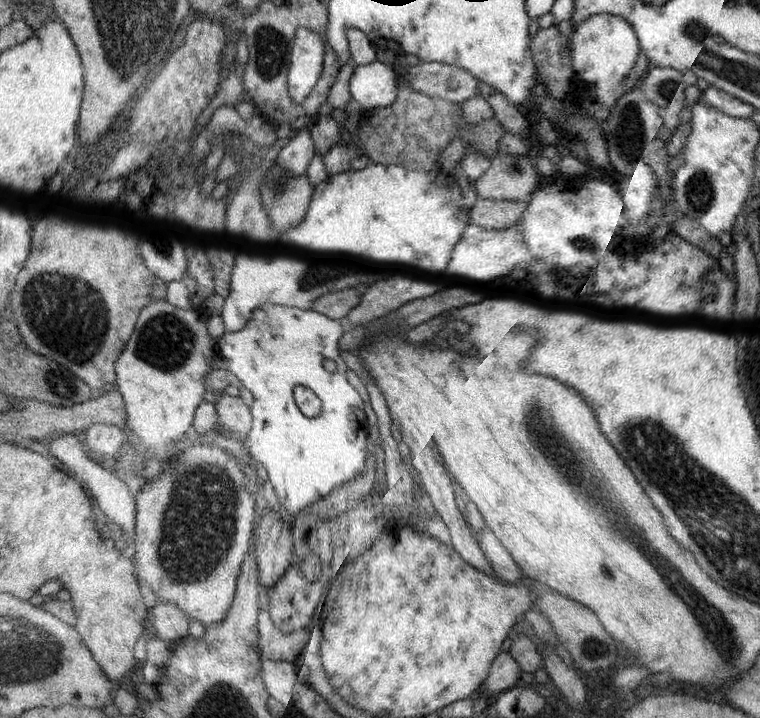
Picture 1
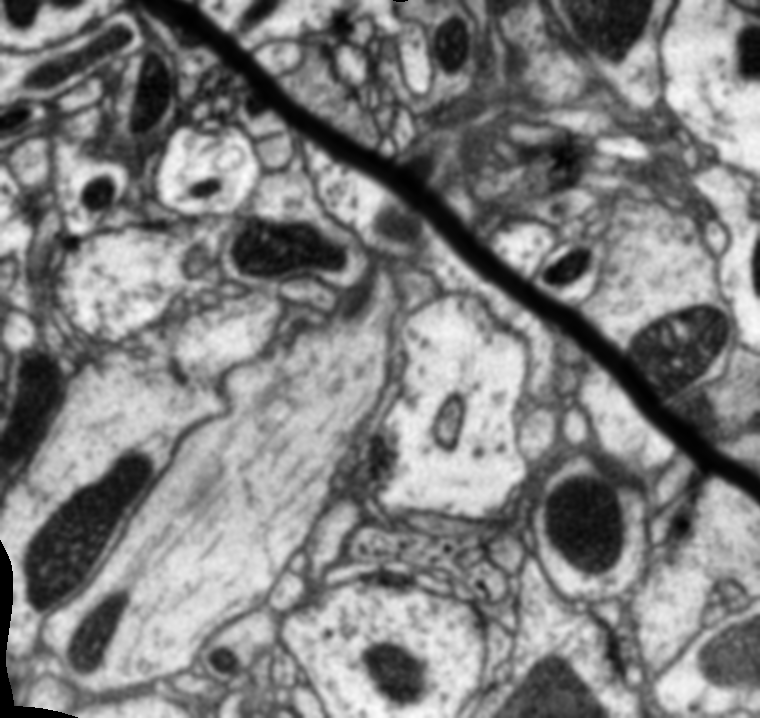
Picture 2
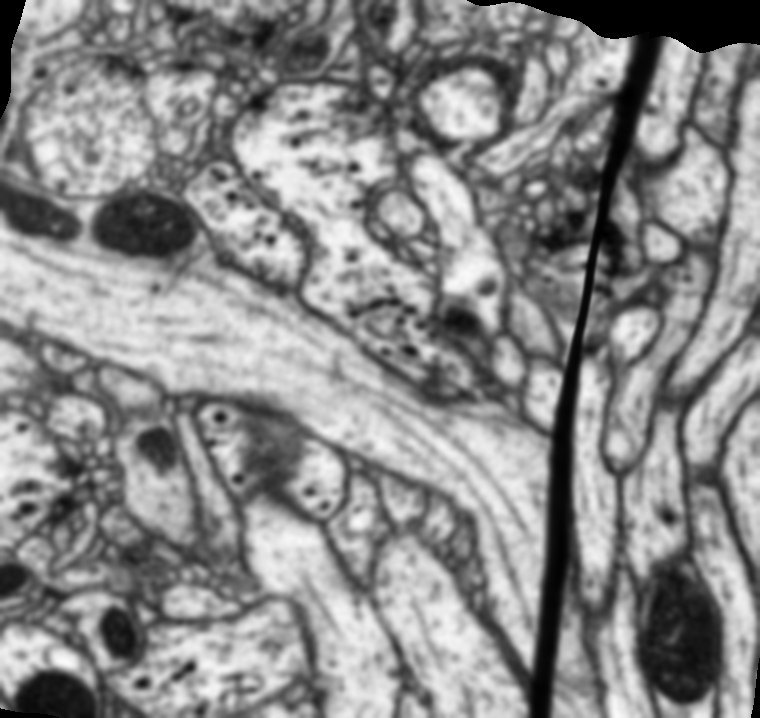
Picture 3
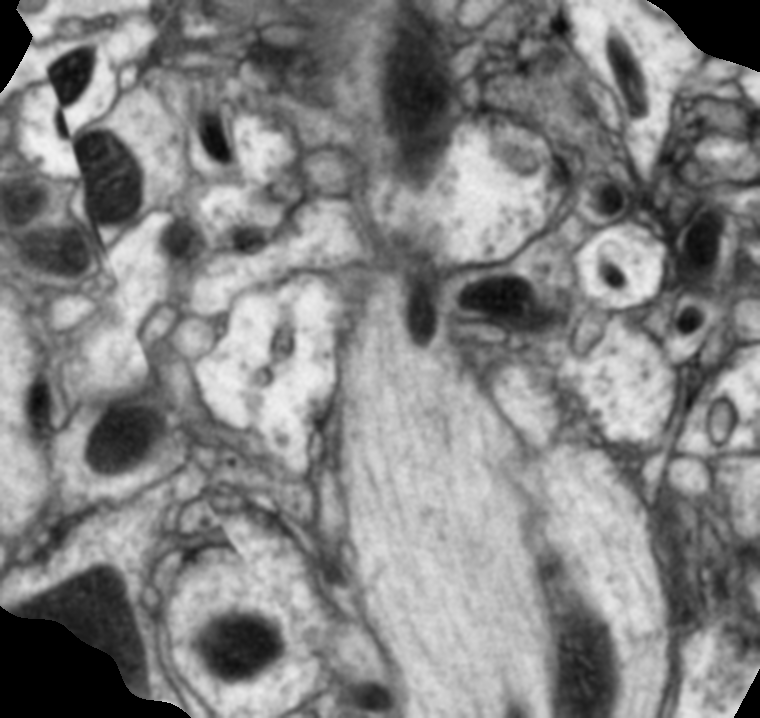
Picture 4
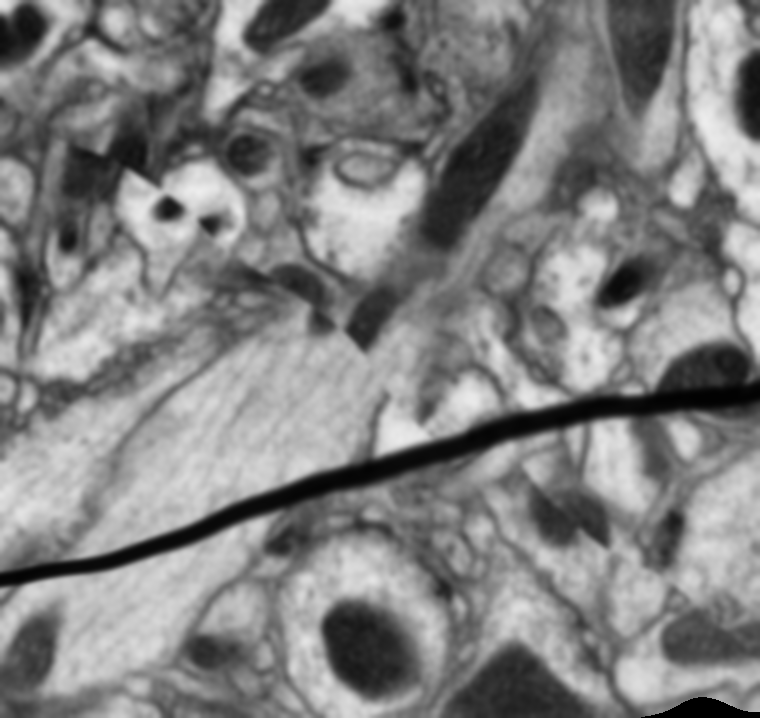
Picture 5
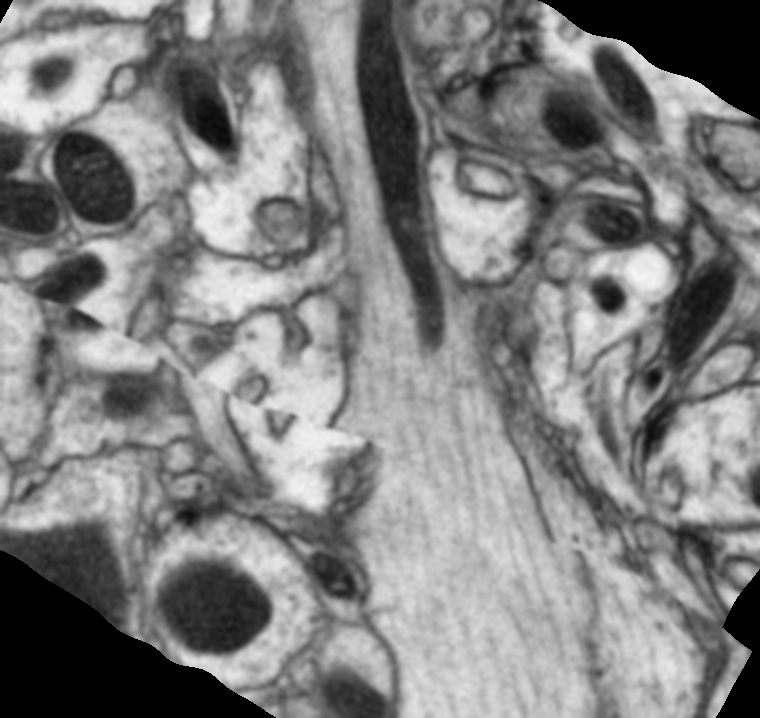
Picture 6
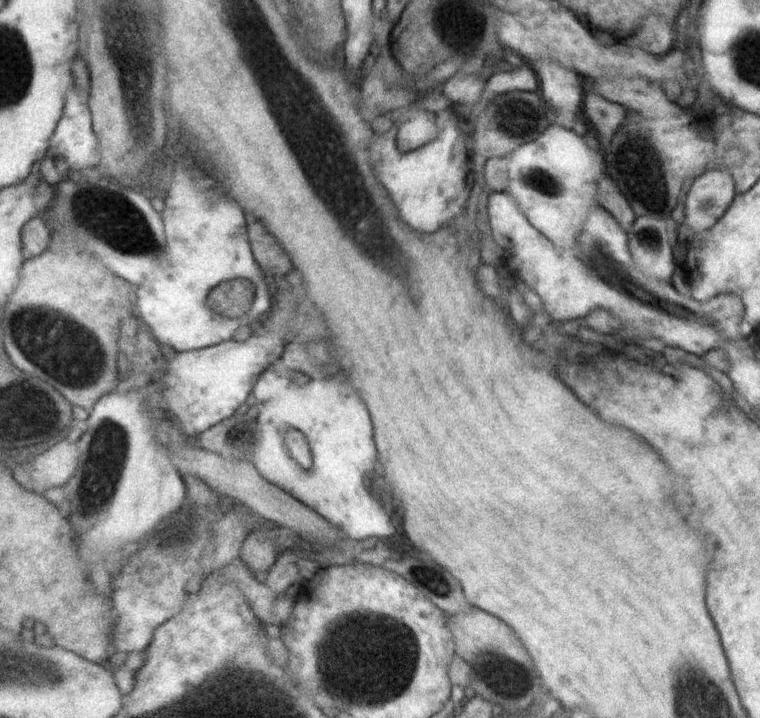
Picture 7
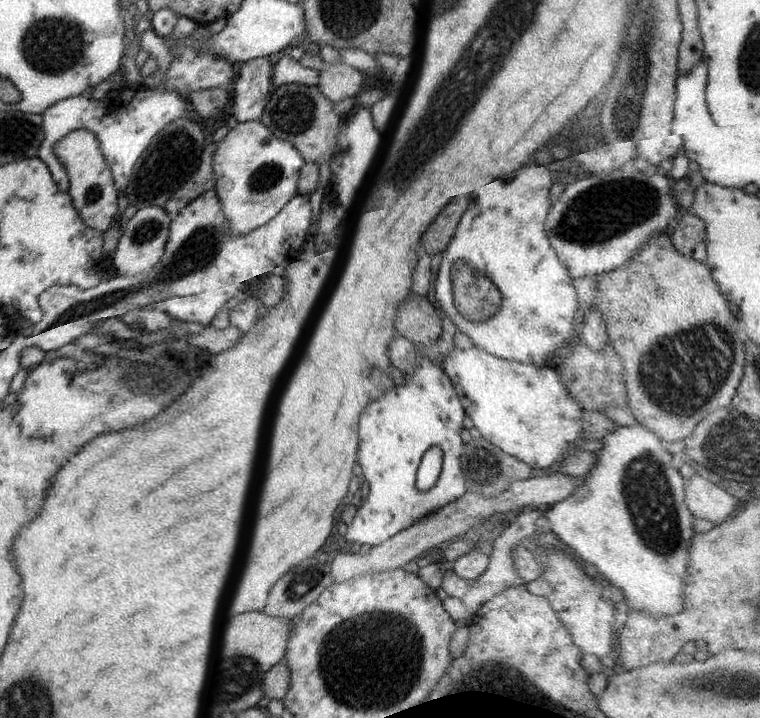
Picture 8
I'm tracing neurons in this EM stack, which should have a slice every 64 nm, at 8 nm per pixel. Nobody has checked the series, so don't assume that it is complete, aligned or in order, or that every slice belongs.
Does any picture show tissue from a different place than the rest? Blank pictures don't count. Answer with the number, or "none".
3

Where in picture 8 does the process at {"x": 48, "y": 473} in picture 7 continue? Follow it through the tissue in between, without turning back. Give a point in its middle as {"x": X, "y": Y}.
{"x": 708, "y": 504}

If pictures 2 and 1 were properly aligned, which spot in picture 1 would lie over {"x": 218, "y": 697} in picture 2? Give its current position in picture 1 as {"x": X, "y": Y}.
{"x": 588, "y": 688}

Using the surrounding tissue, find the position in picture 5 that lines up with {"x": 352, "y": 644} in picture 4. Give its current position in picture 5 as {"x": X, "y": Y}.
{"x": 236, "y": 608}

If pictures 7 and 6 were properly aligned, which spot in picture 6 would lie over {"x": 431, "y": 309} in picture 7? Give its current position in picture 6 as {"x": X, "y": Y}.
{"x": 444, "y": 343}

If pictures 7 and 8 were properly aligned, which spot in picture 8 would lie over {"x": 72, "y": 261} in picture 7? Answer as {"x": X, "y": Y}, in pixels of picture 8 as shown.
{"x": 649, "y": 259}

